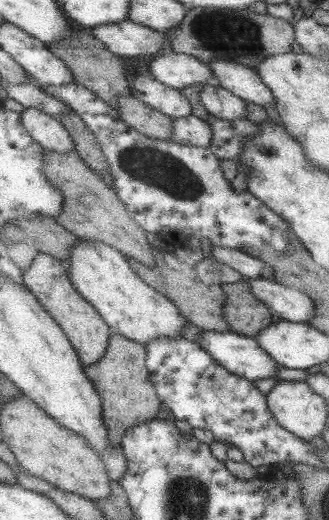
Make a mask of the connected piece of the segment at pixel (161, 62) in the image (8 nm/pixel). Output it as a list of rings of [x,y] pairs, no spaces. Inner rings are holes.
[[[172,51],[150,59],[148,67],[153,80],[179,91],[194,84],[207,85],[213,76],[209,65],[195,57]]]

